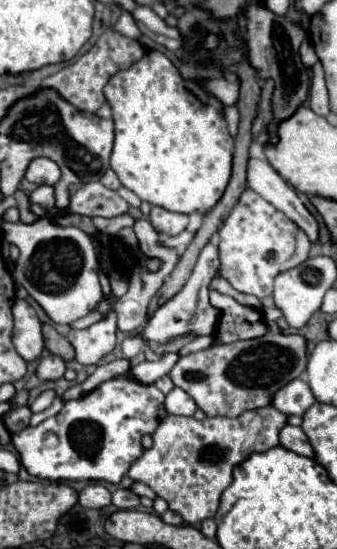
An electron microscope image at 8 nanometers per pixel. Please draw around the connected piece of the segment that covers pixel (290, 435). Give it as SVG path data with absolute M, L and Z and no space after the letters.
M285 425L279 433L279 445L289 449L289 451L295 451L299 455L305 455L305 457L313 457L313 449L305 437L305 433L301 431L301 427L293 427L293 425Z

